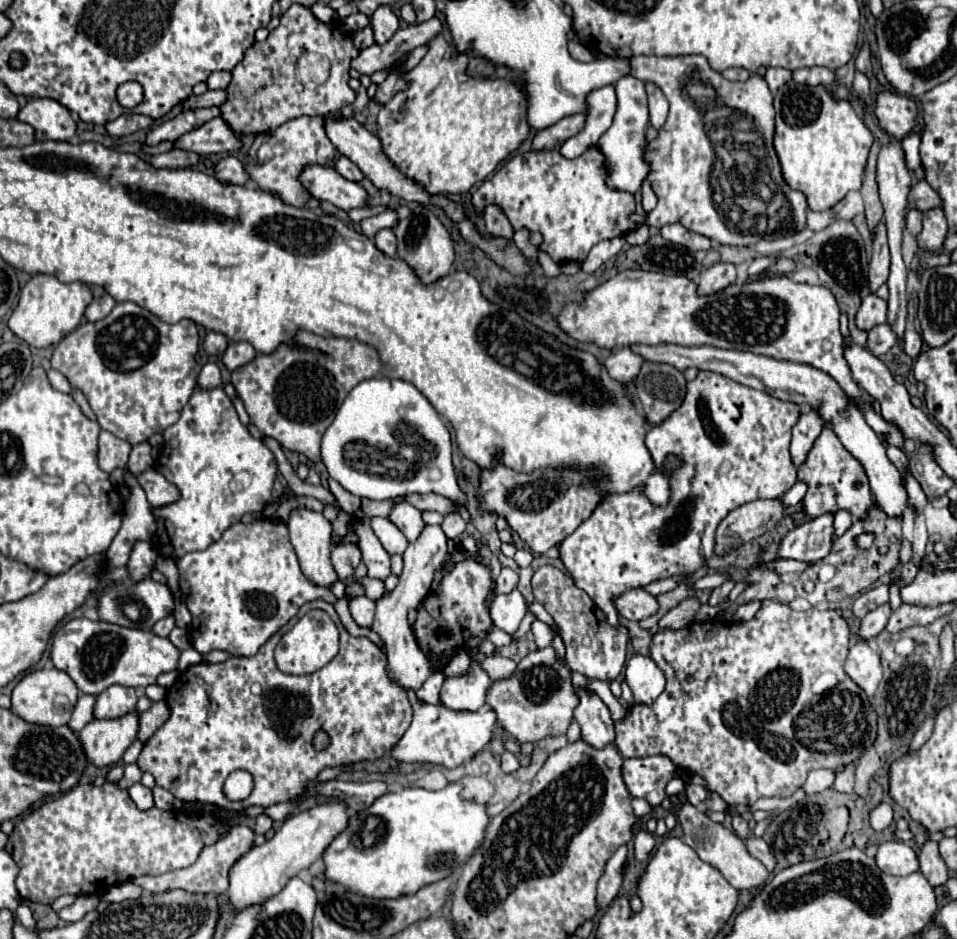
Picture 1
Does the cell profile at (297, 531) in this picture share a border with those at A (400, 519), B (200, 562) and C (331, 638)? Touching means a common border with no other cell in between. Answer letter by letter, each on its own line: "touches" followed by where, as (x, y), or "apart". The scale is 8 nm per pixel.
A: apart
B: touches (298, 560)
C: apart

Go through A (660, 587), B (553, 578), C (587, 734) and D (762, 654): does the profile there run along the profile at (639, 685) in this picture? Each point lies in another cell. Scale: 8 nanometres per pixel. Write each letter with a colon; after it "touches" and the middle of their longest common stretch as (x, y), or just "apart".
A: apart
B: touches (623, 666)
C: apart
D: touches (664, 685)

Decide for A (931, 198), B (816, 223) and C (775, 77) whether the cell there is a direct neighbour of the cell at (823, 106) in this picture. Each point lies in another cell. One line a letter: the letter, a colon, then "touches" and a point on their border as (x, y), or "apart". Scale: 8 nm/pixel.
A: apart
B: touches (821, 211)
C: touches (781, 86)

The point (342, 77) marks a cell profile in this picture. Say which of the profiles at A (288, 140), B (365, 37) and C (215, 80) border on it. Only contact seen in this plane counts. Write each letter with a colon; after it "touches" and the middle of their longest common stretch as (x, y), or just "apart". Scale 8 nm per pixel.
A: touches (290, 120)
B: touches (354, 43)
C: touches (229, 80)

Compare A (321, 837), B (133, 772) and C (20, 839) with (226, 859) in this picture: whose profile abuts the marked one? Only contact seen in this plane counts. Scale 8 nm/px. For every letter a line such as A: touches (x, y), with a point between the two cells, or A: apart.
A: touches (233, 864)
B: apart
C: touches (185, 866)

